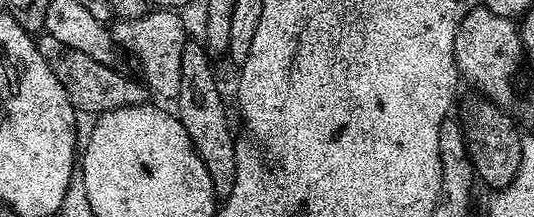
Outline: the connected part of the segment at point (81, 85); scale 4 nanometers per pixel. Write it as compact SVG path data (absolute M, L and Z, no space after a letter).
M42 34L37 37L36 43L44 62L48 62L48 70L56 74L56 82L64 86L64 94L68 94L71 106L79 113L101 114L111 112L113 108L123 108L125 104L144 104L151 99L151 91L141 79L121 76L114 66L88 58L88 54L72 50L72 46L64 46L64 42L57 38Z

